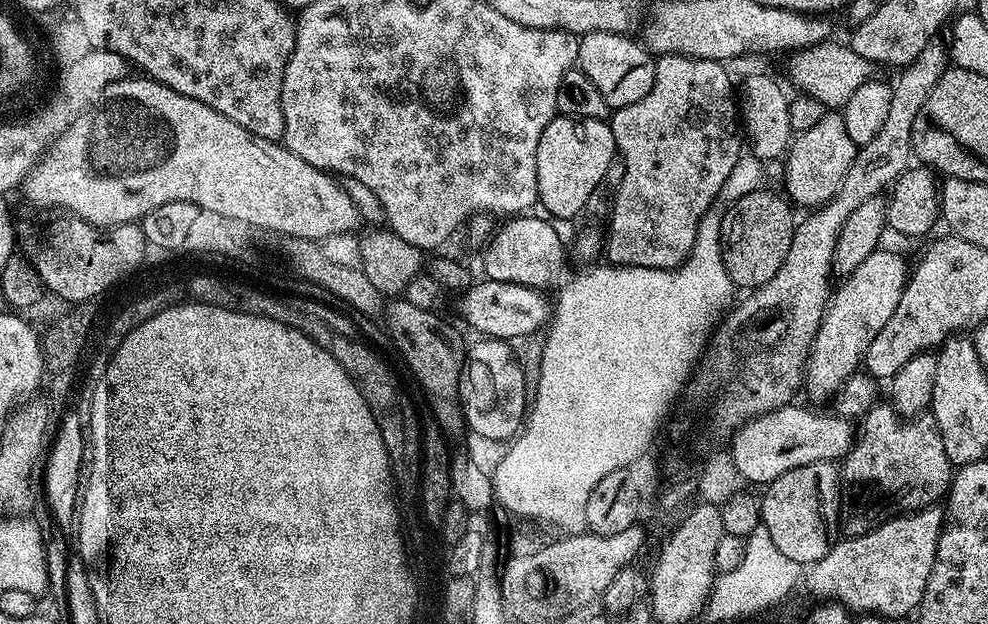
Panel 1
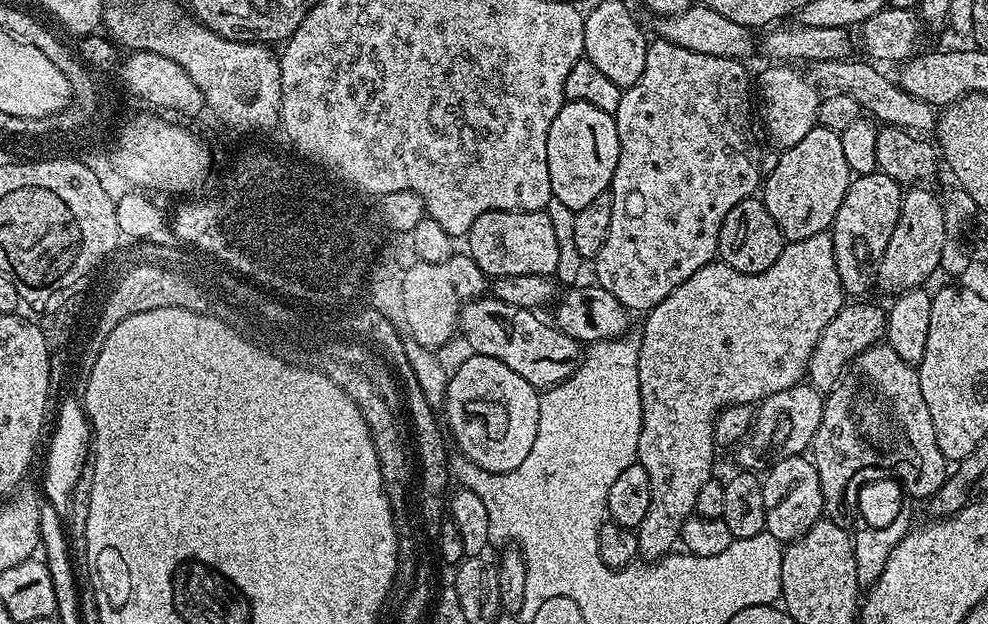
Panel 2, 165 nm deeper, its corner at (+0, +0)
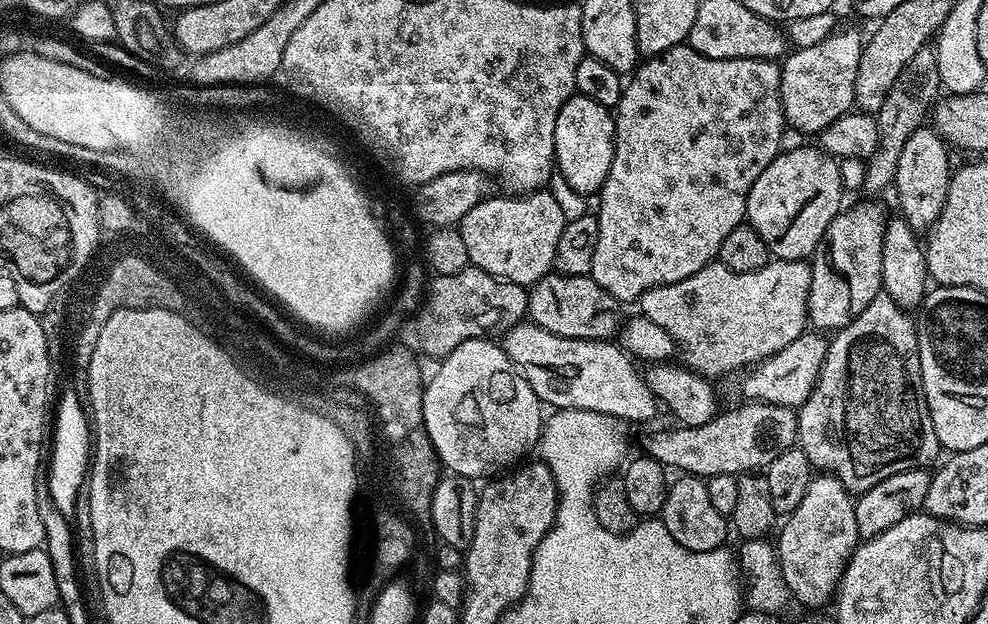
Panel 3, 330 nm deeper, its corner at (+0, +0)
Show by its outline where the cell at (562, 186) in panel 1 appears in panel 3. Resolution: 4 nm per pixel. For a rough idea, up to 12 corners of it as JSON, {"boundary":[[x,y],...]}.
{"boundary":[[573,94],[554,122],[554,164],[578,194],[610,174],[616,121]]}

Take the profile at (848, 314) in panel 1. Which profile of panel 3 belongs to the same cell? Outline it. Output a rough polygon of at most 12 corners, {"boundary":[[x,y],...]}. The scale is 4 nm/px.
{"boundary":[[932,126],[902,146],[894,193],[917,234],[942,214],[954,171]]}

